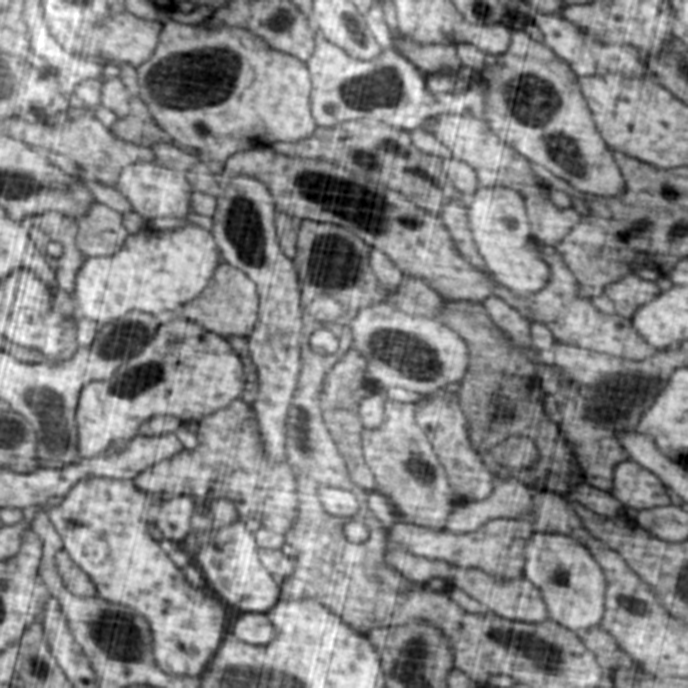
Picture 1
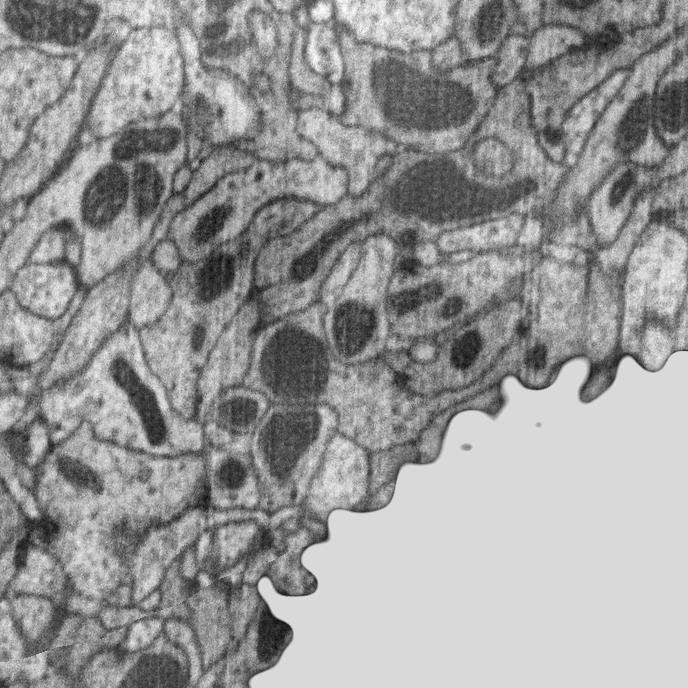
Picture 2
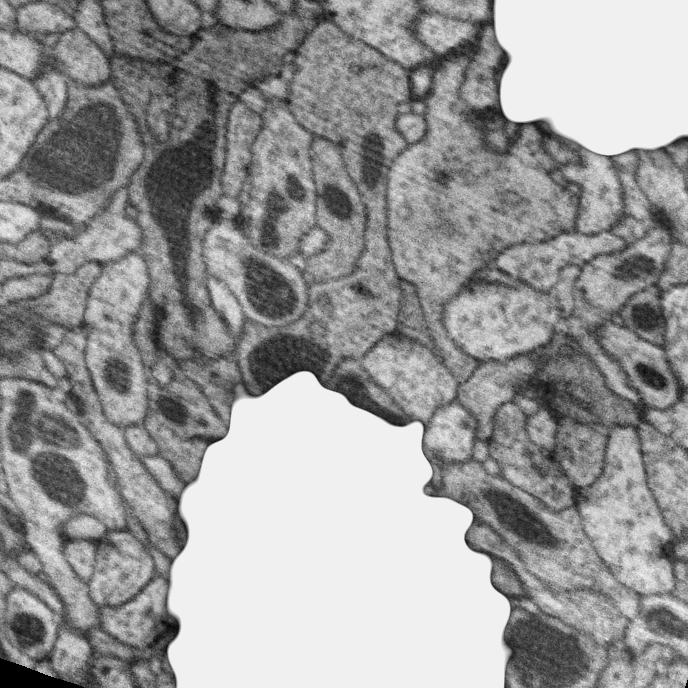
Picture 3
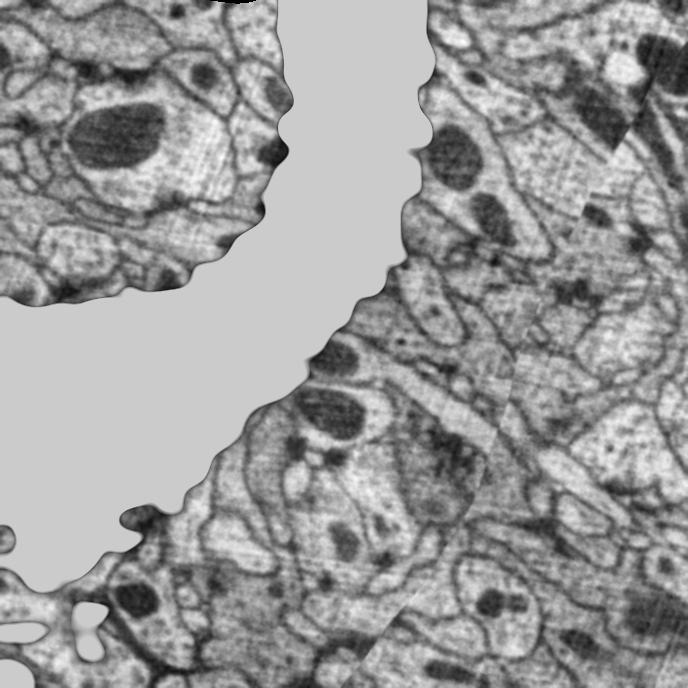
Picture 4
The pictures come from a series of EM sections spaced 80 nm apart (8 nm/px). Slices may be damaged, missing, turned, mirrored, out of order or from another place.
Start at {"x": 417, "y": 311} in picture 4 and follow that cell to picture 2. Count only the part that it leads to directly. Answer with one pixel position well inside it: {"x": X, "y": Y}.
{"x": 223, "y": 213}

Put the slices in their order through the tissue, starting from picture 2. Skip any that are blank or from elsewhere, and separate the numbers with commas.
2, 3, 1, 4

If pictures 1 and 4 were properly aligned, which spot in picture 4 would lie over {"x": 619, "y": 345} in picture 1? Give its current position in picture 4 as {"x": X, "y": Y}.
{"x": 553, "y": 377}

